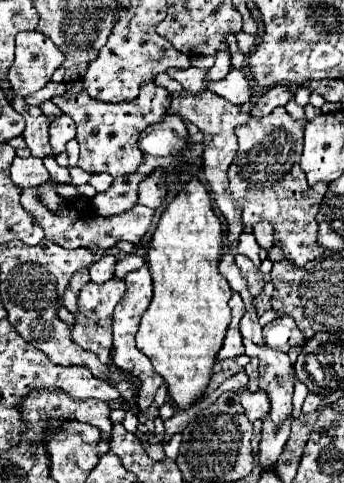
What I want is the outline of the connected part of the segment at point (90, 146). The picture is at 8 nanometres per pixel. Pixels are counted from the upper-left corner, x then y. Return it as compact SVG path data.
M145 83L135 103L111 105L105 101L91 99L87 93L77 93L77 97L67 98L63 95L55 96L51 101L77 125L75 139L81 147L77 165L87 173L109 173L111 177L123 177L135 173L143 163L143 151L137 147L137 139L149 123L159 121L167 113L167 95L167 89L155 83Z

